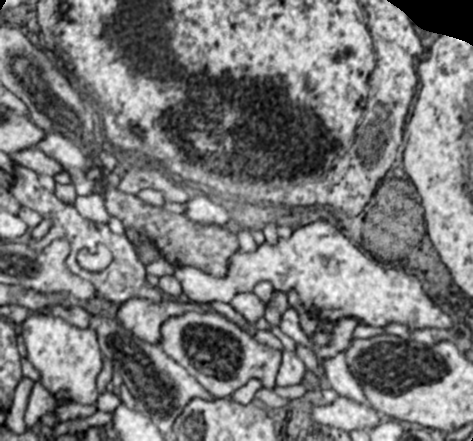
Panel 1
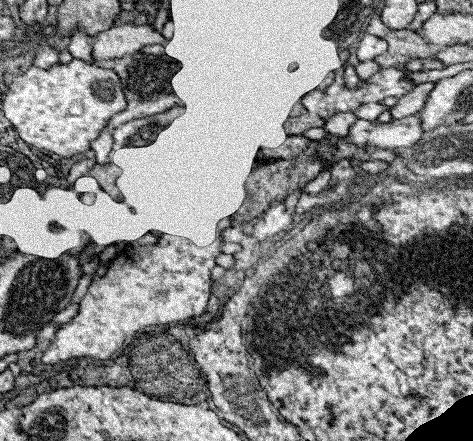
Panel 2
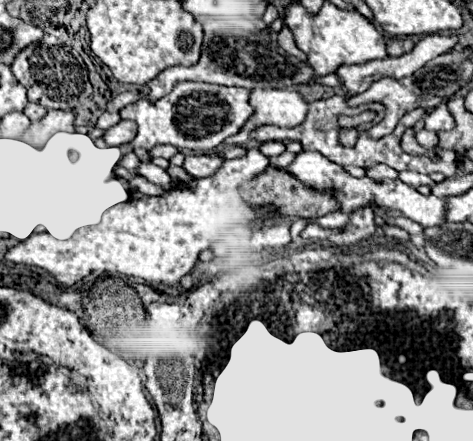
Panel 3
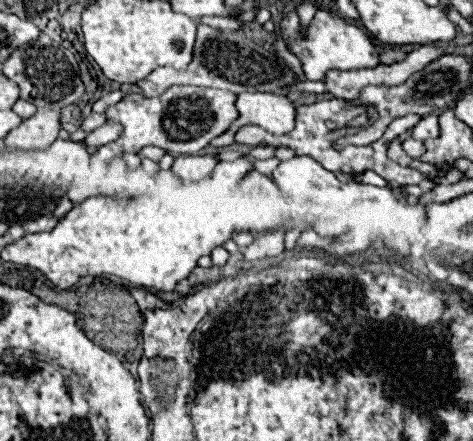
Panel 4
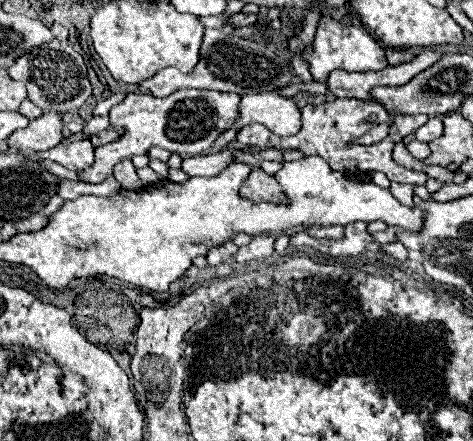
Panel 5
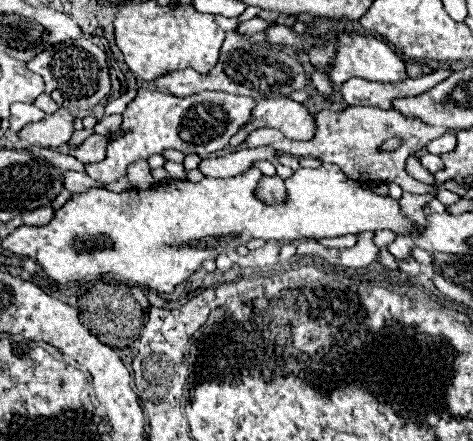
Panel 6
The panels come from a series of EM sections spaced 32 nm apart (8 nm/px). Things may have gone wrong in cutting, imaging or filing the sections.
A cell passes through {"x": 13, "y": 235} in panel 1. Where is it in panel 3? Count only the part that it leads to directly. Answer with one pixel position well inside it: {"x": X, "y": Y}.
{"x": 440, "y": 119}

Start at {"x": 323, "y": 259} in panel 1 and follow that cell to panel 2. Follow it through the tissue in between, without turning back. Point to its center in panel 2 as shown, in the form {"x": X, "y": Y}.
{"x": 166, "y": 283}

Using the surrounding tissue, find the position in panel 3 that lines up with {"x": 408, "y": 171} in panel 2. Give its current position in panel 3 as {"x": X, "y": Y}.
{"x": 420, "y": 248}

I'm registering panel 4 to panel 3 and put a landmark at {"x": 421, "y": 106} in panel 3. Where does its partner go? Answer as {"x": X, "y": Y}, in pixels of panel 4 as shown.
{"x": 410, "y": 115}

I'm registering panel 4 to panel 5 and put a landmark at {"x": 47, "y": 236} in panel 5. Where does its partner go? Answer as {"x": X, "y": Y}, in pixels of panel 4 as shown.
{"x": 53, "y": 237}

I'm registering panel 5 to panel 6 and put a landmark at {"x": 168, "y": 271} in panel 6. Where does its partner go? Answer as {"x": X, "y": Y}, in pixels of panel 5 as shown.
{"x": 160, "y": 271}

